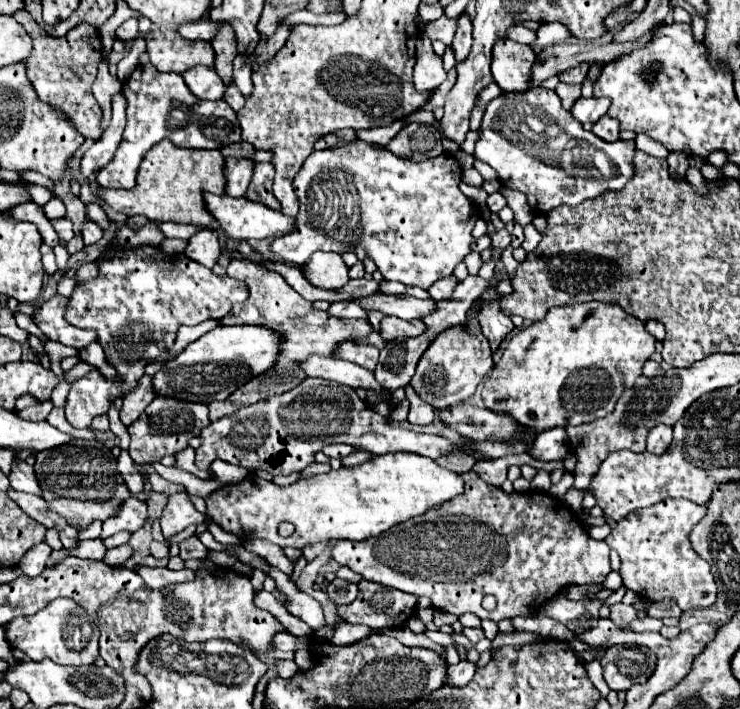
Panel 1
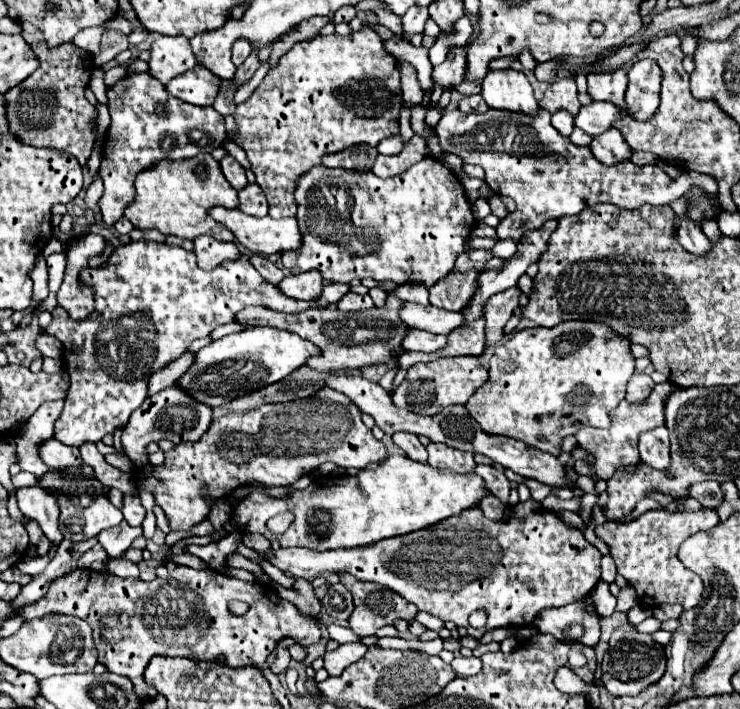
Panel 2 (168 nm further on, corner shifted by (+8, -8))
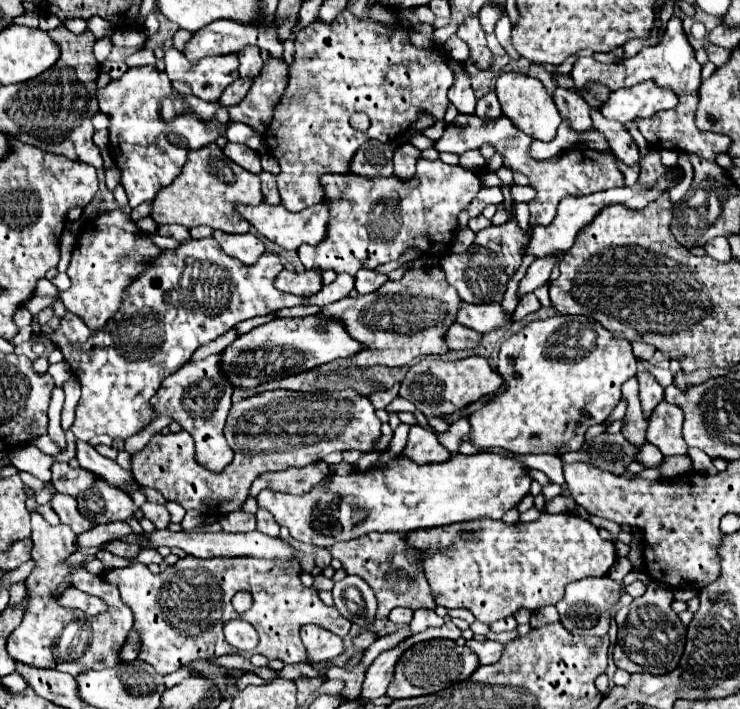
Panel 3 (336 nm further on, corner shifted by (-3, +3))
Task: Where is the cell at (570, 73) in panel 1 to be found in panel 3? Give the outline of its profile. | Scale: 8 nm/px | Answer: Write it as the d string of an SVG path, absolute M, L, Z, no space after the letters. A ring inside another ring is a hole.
M556 88L554 92L554 102L558 106L558 112L564 120L568 120L568 126L574 132L586 132L592 128L592 118L590 118L590 106L582 96L568 88Z

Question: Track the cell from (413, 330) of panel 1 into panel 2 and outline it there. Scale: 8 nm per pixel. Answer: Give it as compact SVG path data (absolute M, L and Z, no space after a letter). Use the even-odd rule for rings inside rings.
M409 329L405 339L403 339L403 349L405 351L437 351L445 345L447 337L445 335L433 335L429 331L421 331L421 329Z

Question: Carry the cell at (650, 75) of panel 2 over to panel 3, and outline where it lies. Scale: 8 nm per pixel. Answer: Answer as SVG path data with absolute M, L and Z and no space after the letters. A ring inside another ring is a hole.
M642 82L610 94L602 106L602 114L620 124L636 118L650 118L656 112L670 110L678 104L678 96L670 88L658 88L654 82Z

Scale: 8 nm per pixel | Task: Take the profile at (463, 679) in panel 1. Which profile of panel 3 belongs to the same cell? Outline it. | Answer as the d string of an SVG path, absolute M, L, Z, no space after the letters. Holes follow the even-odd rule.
M468 640L468 646L478 654L480 664L494 664L496 660L500 660L500 656L504 652L504 644L490 642L490 640L484 640L484 642Z

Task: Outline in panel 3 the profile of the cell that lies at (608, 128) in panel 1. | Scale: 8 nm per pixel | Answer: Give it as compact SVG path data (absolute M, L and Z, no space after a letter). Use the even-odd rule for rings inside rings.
M590 108L590 112L592 112L592 124L594 124L594 128L600 130L608 138L610 148L614 150L616 158L622 160L628 166L638 164L638 160L640 160L638 146L634 144L632 136L624 130L624 126L620 122L612 122L612 120L604 118L598 108Z

